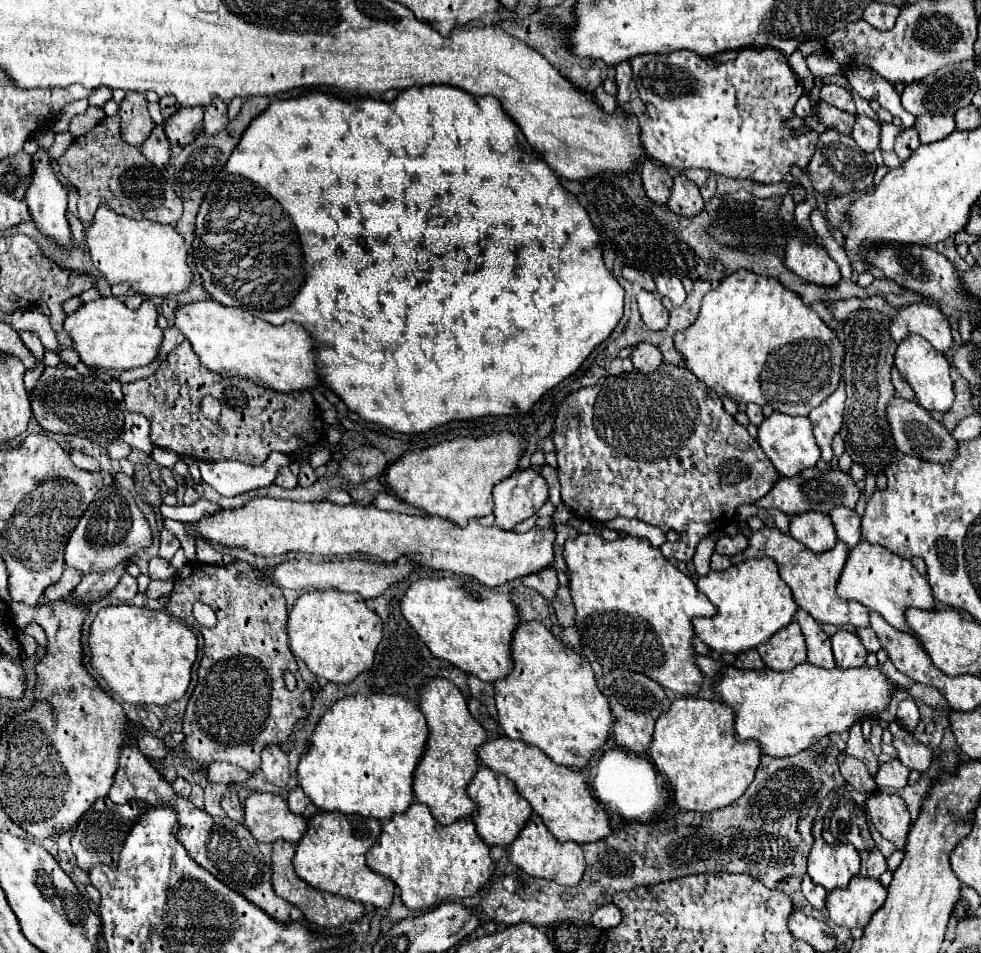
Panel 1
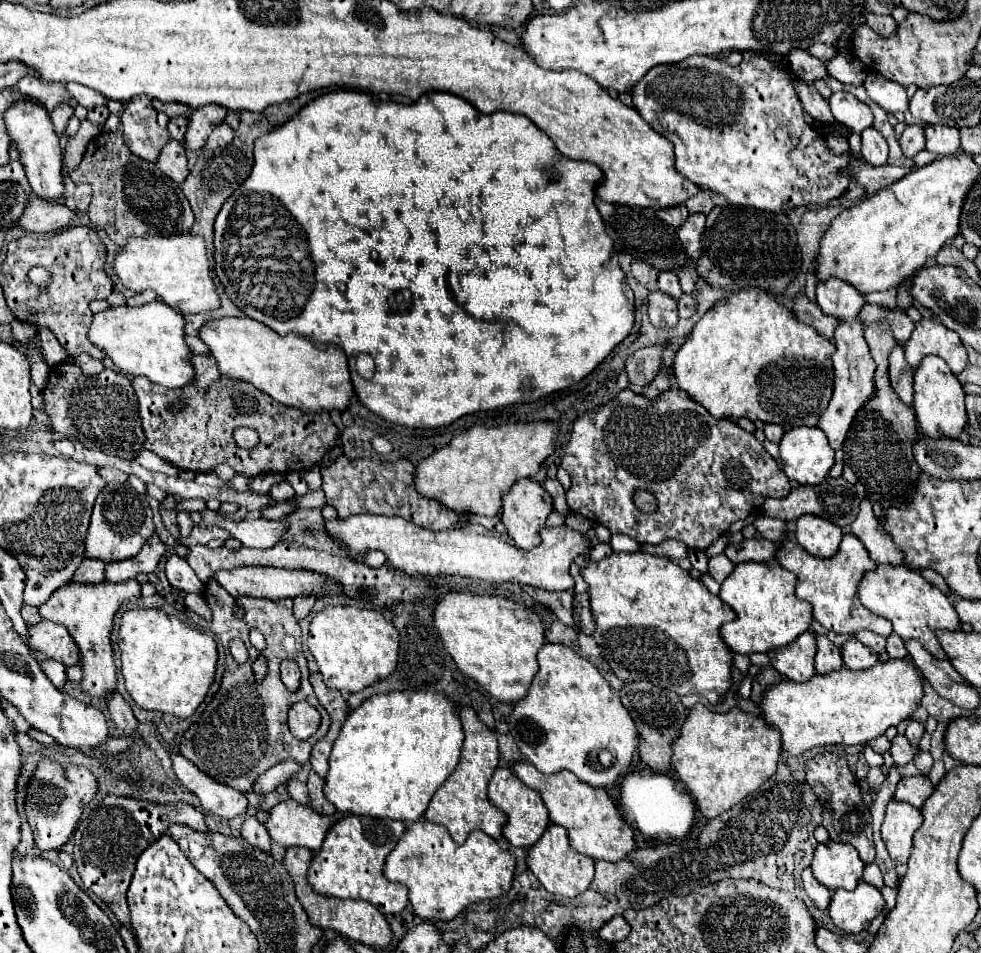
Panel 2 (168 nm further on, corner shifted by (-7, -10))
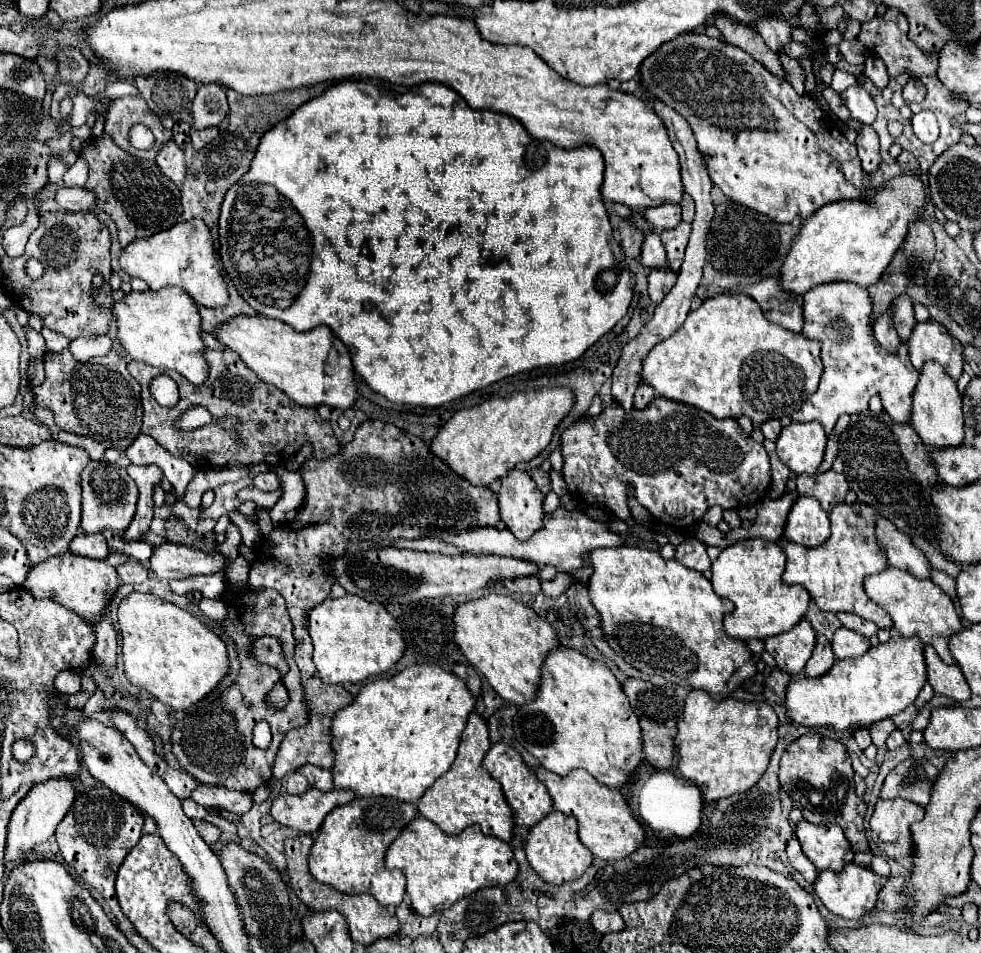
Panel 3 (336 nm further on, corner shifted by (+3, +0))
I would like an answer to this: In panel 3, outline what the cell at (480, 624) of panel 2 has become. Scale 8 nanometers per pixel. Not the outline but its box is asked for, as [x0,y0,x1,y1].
[452,592,558,706]

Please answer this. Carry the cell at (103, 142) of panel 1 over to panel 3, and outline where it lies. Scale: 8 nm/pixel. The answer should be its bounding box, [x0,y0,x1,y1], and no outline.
[80,132,180,246]

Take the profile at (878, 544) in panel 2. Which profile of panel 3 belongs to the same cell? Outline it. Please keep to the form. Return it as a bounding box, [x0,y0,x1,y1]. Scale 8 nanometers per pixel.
[874,514,930,578]

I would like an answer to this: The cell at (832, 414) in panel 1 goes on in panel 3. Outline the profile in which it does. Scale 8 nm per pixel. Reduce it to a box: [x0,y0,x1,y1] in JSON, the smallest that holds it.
[792,282,918,432]

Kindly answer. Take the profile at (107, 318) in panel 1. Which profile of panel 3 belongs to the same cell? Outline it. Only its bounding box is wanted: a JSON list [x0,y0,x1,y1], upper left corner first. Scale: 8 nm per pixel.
[112,286,208,384]

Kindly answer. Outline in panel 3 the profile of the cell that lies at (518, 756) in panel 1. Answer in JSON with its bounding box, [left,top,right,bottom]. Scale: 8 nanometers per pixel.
[534,768,644,860]

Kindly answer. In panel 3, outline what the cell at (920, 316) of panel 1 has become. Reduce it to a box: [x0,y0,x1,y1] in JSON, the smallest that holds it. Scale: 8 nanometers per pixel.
[908,320,962,380]

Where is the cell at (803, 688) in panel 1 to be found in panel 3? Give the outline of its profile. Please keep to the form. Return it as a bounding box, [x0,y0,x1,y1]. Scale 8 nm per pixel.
[786,638,926,730]

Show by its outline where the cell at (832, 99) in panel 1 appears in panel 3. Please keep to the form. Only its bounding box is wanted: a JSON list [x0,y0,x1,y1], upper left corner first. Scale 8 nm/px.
[840,86,876,124]

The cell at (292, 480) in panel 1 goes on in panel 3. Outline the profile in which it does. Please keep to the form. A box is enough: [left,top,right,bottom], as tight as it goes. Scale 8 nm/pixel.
[252,472,280,492]

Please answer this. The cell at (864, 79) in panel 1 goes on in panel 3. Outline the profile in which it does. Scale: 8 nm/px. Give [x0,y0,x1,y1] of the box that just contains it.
[862,56,888,90]

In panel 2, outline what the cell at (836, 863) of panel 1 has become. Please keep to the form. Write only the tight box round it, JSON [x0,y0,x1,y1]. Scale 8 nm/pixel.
[812,840,864,890]

